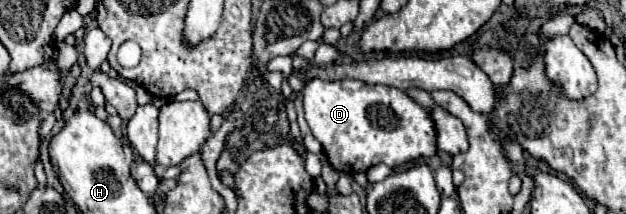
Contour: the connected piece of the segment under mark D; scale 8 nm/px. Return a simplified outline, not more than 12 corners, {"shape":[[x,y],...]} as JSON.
{"shape":[[313,79],[311,133],[341,173],[437,151],[427,109],[395,87]]}

